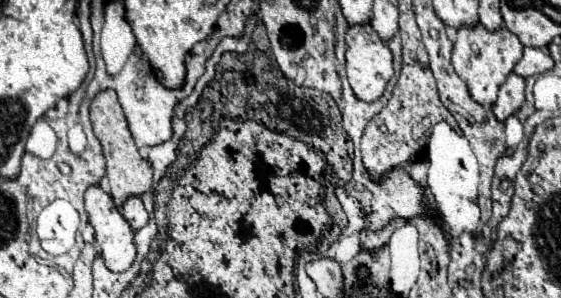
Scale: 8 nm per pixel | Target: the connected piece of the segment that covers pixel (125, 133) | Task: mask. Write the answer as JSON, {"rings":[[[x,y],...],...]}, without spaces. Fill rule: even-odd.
{"rings":[[[105,89],[101,93],[95,95],[95,99],[91,101],[89,107],[91,113],[91,123],[93,123],[93,131],[97,135],[97,139],[103,145],[103,153],[107,159],[107,177],[111,181],[111,195],[115,205],[119,207],[121,201],[125,201],[125,197],[129,195],[141,195],[145,191],[151,189],[151,175],[153,169],[149,165],[149,161],[145,161],[133,141],[129,123],[125,121],[125,113],[117,101],[117,93],[113,89]]]}

